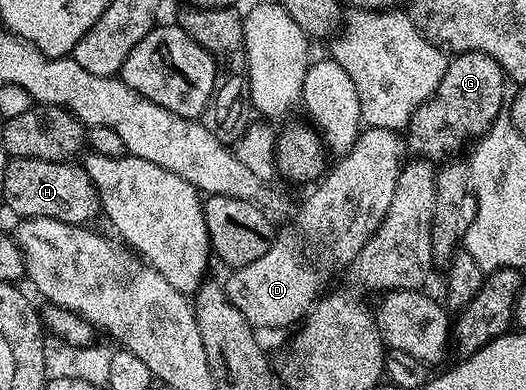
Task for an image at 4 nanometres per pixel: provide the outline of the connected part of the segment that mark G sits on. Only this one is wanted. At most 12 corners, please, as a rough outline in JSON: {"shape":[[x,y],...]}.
{"shape":[[481,51],[449,62],[406,147],[447,160],[505,110],[506,76]]}

